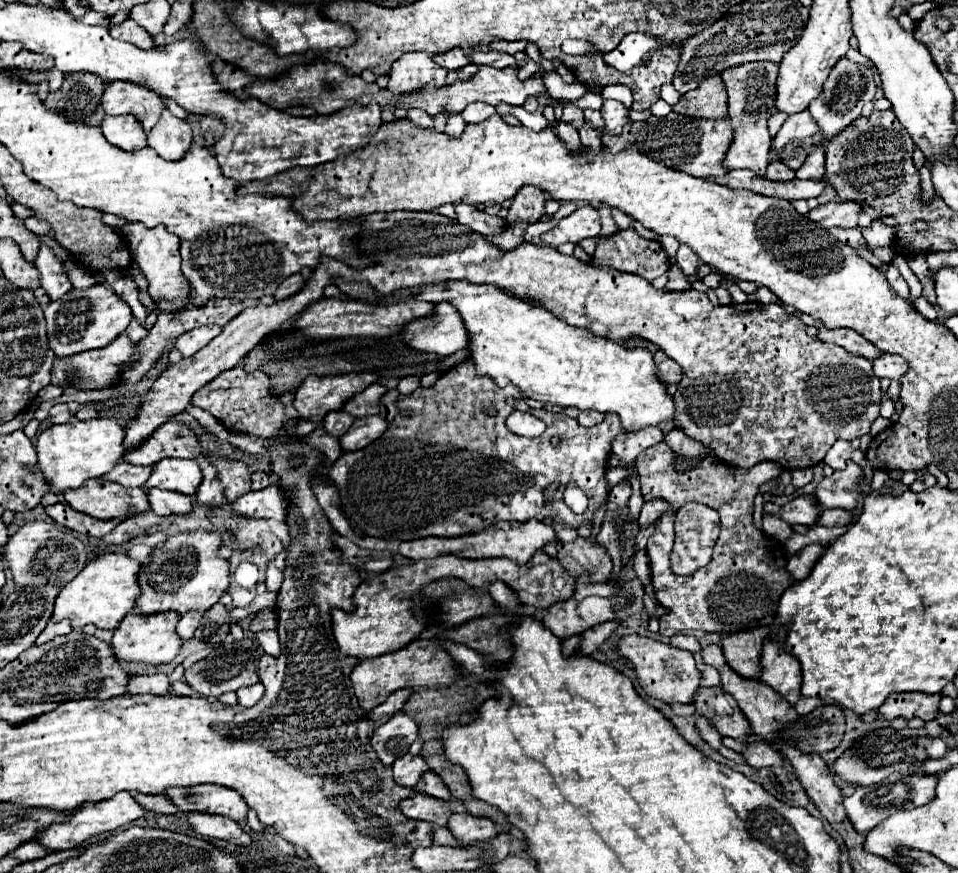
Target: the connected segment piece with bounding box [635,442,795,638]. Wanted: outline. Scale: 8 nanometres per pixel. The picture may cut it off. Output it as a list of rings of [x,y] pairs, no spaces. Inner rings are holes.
[[[659,442],[635,460],[641,480],[641,492],[645,500],[665,498],[675,508],[689,500],[711,506],[721,516],[721,534],[713,548],[711,562],[697,570],[693,576],[675,576],[669,568],[669,554],[674,544],[673,514],[663,514],[657,520],[655,534],[647,542],[647,556],[651,560],[651,580],[655,586],[655,596],[661,606],[669,612],[661,616],[659,634],[675,636],[685,630],[707,630],[707,632],[737,632],[757,626],[769,626],[777,612],[777,602],[785,588],[795,584],[795,580],[785,572],[785,550],[783,546],[757,530],[753,522],[753,498],[759,486],[779,474],[773,462],[759,462],[753,468],[733,468],[719,458],[703,458],[697,466],[679,472],[675,468],[675,454],[665,444]]]

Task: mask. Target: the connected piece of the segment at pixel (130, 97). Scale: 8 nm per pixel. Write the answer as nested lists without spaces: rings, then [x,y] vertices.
[[[117,80],[107,86],[103,94],[103,108],[109,116],[133,114],[143,124],[145,134],[149,134],[165,110],[165,104],[153,90],[135,82]]]

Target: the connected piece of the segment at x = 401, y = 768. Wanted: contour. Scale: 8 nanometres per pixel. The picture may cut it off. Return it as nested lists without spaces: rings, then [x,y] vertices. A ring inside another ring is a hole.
[[[405,754],[405,756],[397,758],[391,768],[393,768],[395,782],[405,788],[413,788],[419,782],[419,778],[423,776],[423,772],[427,772],[427,764],[419,754],[417,756]]]

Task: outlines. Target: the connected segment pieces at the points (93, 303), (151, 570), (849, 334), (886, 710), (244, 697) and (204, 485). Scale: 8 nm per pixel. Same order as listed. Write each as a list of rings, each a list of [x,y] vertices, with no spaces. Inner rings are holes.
[[[103,284],[85,290],[83,298],[67,294],[65,298],[51,302],[45,310],[49,350],[53,350],[55,356],[65,358],[85,350],[107,346],[117,334],[121,334],[129,326],[131,318],[131,308]]]
[[[205,530],[177,534],[163,546],[157,546],[137,574],[141,594],[135,602],[135,612],[145,616],[167,610],[185,614],[189,610],[205,612],[217,604],[219,596],[229,588],[229,562],[217,556],[219,546],[221,538]]]
[[[819,328],[817,338],[827,342],[827,344],[843,346],[847,352],[863,356],[869,362],[877,360],[883,354],[881,350],[877,350],[877,346],[873,346],[869,340],[861,338],[861,334],[857,334],[855,330],[849,330],[849,328],[833,328],[833,330],[831,328]]]
[[[909,692],[909,694],[891,694],[885,704],[879,708],[879,714],[885,720],[893,720],[897,716],[903,716],[905,720],[919,716],[925,722],[937,718],[939,714],[939,700],[941,694],[921,694],[921,692]]]
[[[257,682],[257,684],[253,684],[253,686],[249,686],[249,688],[241,688],[241,690],[237,690],[237,696],[239,696],[239,704],[241,706],[245,706],[245,708],[249,708],[249,706],[255,706],[257,702],[259,702],[259,698],[263,696],[263,684],[261,682]]]
[[[201,458],[199,466],[201,466],[201,472],[203,472],[203,480],[201,480],[201,484],[197,488],[197,494],[195,494],[197,504],[207,506],[207,508],[219,508],[223,502],[227,502],[227,498],[223,494],[223,486],[215,478],[215,470],[209,464],[207,458]]]

